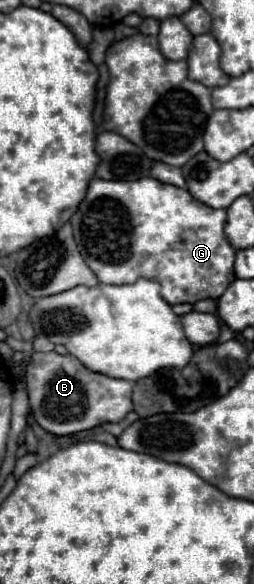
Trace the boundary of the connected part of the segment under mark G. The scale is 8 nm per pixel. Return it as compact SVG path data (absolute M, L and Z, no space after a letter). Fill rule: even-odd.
M141 177L135 181L93 179L87 187L85 199L71 217L71 225L81 257L87 261L87 265L101 283L127 285L135 283L139 277L147 277L151 281L159 281L159 285L163 287L163 299L169 305L175 305L195 303L207 297L217 299L235 279L235 249L223 233L225 211L211 209L209 205L193 199L187 189L161 183L153 177Z

